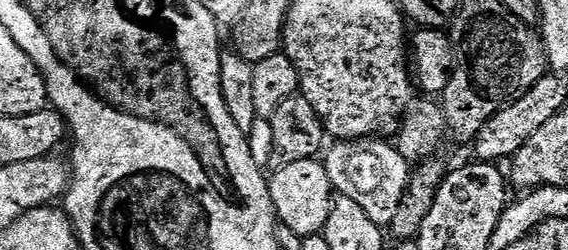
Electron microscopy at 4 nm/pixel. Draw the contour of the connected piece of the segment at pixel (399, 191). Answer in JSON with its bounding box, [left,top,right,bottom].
[323,137,411,229]

